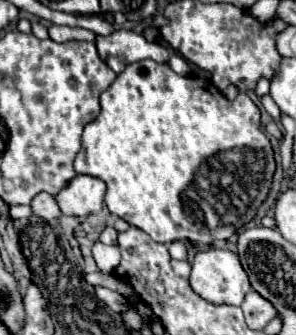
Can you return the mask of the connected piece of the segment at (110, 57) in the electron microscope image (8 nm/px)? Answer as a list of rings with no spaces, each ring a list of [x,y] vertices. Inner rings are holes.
[[[116,30],[108,36],[96,36],[96,48],[100,58],[118,74],[126,64],[138,62],[144,58],[152,58],[158,64],[166,64],[170,54],[164,46],[156,42],[148,42],[144,36],[134,34],[130,30]]]

